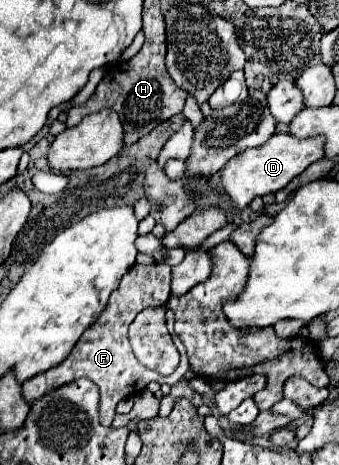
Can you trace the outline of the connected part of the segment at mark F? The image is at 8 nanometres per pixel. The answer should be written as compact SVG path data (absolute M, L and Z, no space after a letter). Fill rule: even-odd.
M152 263L152 265L134 265L120 281L120 287L110 295L110 301L108 301L108 307L104 309L104 313L94 321L94 325L90 325L84 335L78 339L78 343L74 345L72 353L56 367L40 373L40 375L34 375L30 377L28 381L24 381L22 385L22 395L28 403L32 403L34 399L42 397L44 393L64 385L64 383L70 383L78 377L88 377L92 379L98 387L100 387L100 423L110 427L112 421L114 421L114 409L118 405L118 401L126 399L126 397L132 397L134 393L140 393L146 389L146 385L150 381L156 381L156 383L166 383L166 385L176 385L184 373L188 371L188 357L187 351L180 338L174 332L174 311L169 309L166 311L166 325L171 333L172 340L178 349L180 354L180 363L168 377L160 375L160 373L154 373L150 369L146 369L144 365L138 365L136 357L132 355L132 349L130 349L130 343L128 343L128 325L134 321L134 317L146 309L146 307L156 307L156 305L164 305L170 297L170 281L172 281L172 269L170 265L166 263Z

